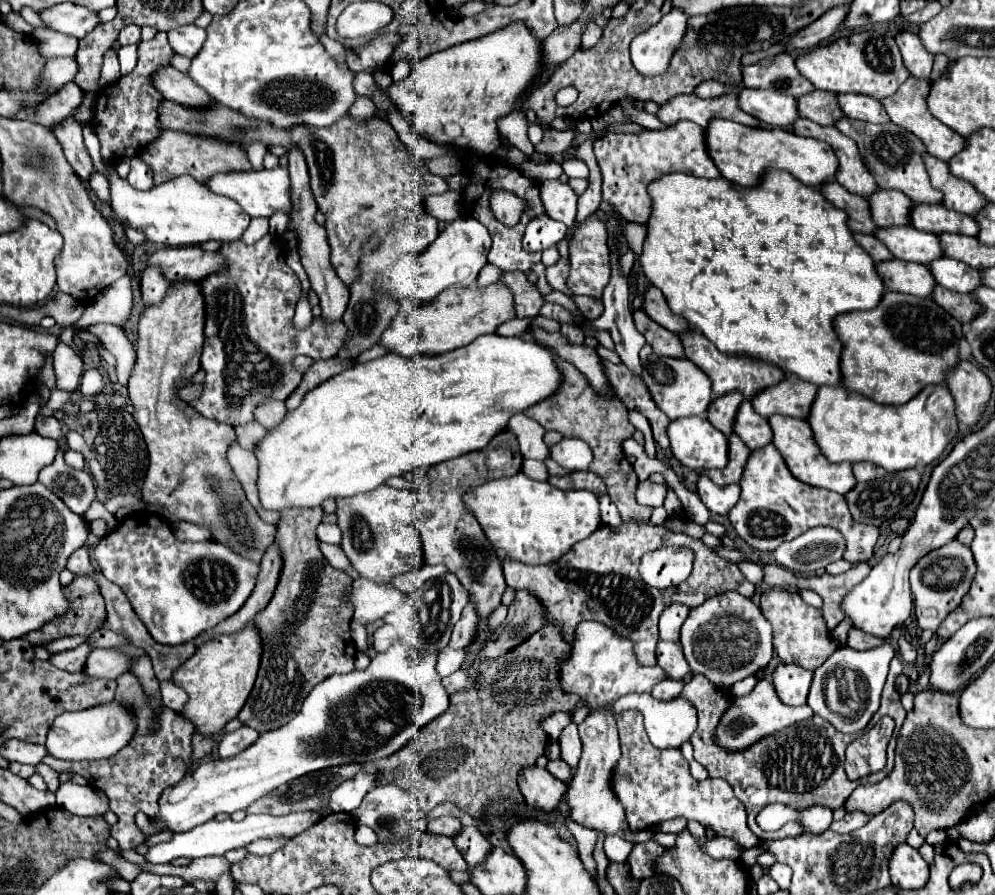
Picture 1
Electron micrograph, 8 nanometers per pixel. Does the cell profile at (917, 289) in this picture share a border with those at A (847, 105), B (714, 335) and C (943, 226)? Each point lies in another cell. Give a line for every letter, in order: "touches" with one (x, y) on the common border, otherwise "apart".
A: apart
B: touches (881, 277)
C: apart

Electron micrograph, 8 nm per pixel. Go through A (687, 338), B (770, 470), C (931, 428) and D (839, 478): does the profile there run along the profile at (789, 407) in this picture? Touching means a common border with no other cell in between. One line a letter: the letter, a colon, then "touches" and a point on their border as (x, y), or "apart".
A: touches (767, 388)
B: apart
C: touches (812, 404)
D: touches (788, 416)

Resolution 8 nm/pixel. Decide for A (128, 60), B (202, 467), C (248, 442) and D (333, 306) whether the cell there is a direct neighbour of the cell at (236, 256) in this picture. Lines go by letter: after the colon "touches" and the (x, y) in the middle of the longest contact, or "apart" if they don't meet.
A: apart
B: touches (204, 322)
C: touches (244, 424)
D: touches (329, 321)

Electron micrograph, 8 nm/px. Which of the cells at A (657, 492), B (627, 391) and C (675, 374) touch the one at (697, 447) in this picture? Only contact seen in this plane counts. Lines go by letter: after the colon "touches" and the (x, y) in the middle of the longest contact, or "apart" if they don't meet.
A: apart
B: touches (667, 435)
C: touches (688, 416)

